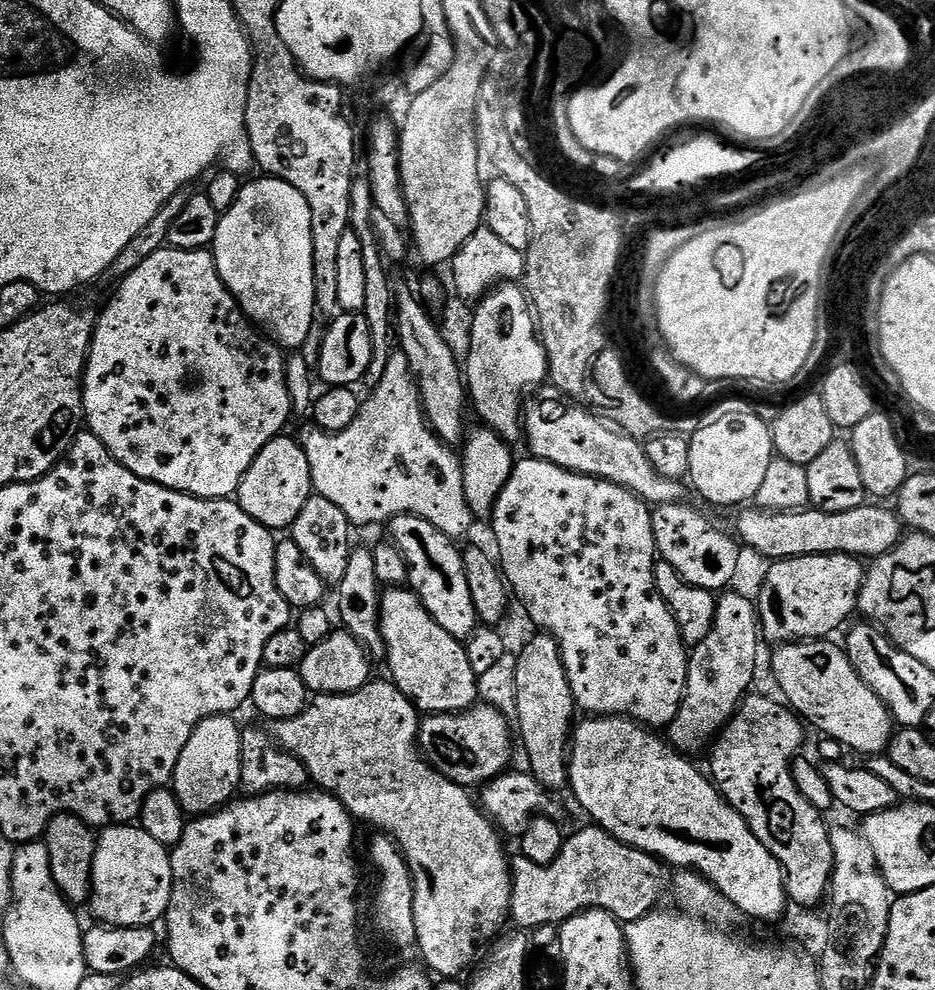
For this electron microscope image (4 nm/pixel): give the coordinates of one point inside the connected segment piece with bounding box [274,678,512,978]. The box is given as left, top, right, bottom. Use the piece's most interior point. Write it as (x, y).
(362, 748)

